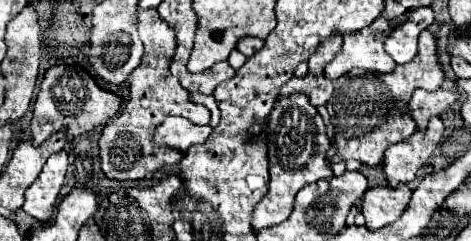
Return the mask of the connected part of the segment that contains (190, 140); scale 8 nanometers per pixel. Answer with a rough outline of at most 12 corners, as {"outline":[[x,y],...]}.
{"outline":[[167,117],[155,143],[183,147],[205,143],[213,127],[189,119]]}

